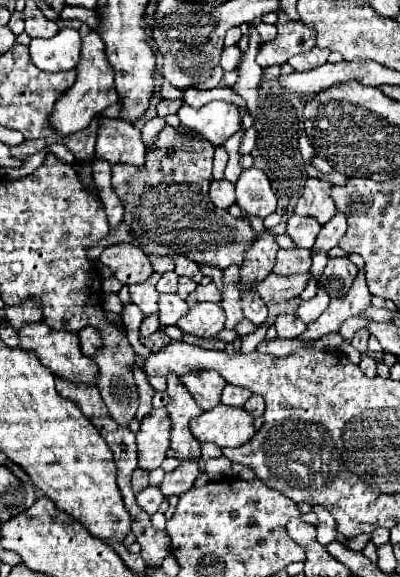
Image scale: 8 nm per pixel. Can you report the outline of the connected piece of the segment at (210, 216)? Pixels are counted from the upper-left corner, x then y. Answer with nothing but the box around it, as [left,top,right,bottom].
[112,126,256,270]

